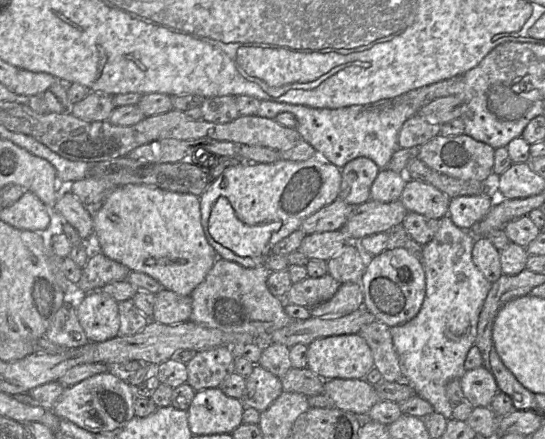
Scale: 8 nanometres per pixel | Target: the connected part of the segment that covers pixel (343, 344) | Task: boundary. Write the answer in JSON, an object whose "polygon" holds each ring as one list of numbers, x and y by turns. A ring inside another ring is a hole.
{"polygon":[[357,334,335,335,308,345,307,367,321,379,365,379,374,368,371,349]]}

